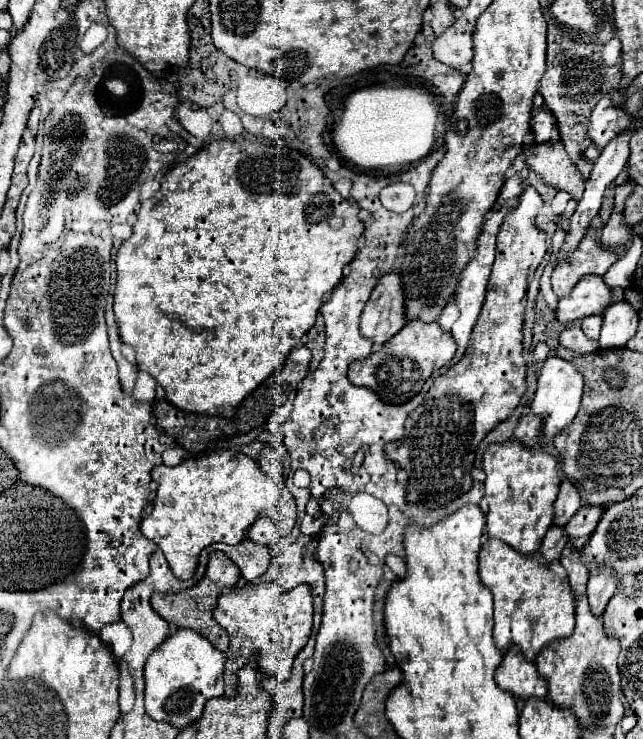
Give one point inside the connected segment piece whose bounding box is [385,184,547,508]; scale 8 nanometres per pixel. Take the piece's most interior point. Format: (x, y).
(437, 450)

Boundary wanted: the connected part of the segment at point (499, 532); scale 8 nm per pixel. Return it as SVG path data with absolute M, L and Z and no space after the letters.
M495 442L489 444L483 454L483 472L485 472L485 500L487 500L487 530L489 538L499 538L507 542L521 554L533 554L539 550L541 540L549 526L553 524L553 502L559 492L561 476L557 470L557 458L547 450L517 446L517 442Z

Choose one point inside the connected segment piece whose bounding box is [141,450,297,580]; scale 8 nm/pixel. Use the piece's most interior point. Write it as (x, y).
(216, 498)

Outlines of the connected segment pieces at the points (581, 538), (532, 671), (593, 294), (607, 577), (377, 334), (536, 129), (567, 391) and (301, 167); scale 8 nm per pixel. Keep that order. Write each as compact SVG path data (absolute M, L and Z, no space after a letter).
M581 506L577 514L567 522L567 532L569 532L569 544L573 548L585 546L589 542L589 534L593 534L593 526L597 526L597 520L601 520L601 510L605 506Z
M509 646L501 666L495 672L497 684L511 692L515 698L545 698L547 696L547 682L537 674L535 662L527 660L517 646Z
M585 276L565 298L559 298L555 318L561 324L571 324L587 316L603 314L609 302L611 302L611 290L605 286L603 278Z
M593 570L593 574L589 576L589 584L587 584L587 598L589 598L589 606L593 614L597 616L603 614L615 590L617 590L617 580L613 578L613 574L605 574L605 570Z
M397 270L385 274L379 284L375 286L365 312L361 316L361 332L365 338L373 340L375 344L385 344L391 336L395 336L405 326L405 292L401 290L401 276Z
M537 108L535 116L531 120L531 130L533 130L535 142L549 142L553 128L555 128L555 118L549 114L549 110Z
M551 354L539 372L537 392L531 402L531 412L543 416L543 442L551 442L557 430L563 430L573 422L581 404L581 394L583 394L583 374L571 362L565 362L557 354Z
M217 138L187 158L185 164L177 164L167 170L157 194L141 202L133 236L121 244L115 260L117 286L113 294L113 312L121 340L135 350L139 370L149 372L163 386L165 398L185 412L234 417L243 398L251 394L275 368L279 368L289 352L309 332L315 324L323 298L343 280L343 268L355 258L357 242L363 234L363 222L357 214L359 206L341 198L333 186L325 184L323 172L305 154L289 148L287 144L261 144L247 140L233 142Z

